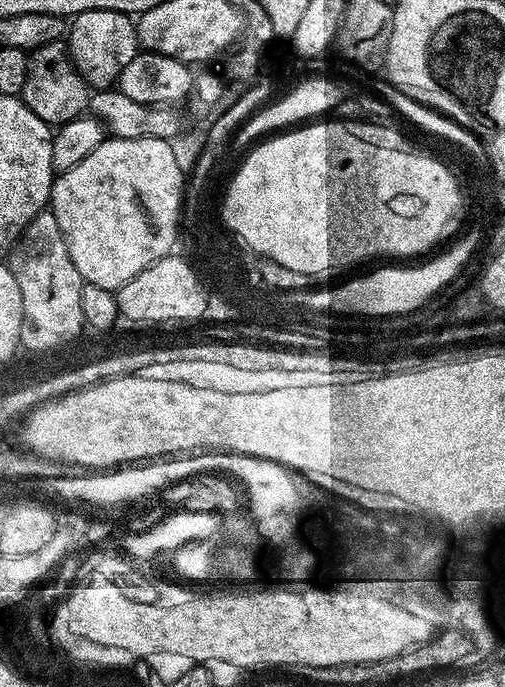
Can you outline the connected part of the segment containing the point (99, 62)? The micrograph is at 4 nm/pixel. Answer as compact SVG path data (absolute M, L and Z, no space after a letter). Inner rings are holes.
M86 10L71 17L66 43L76 69L96 90L113 87L119 81L122 70L134 62L140 48L133 17L129 13L114 10Z

